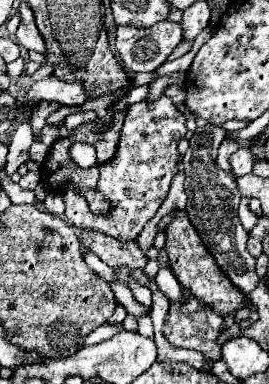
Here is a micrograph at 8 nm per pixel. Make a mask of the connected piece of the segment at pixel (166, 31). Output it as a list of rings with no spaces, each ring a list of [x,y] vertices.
[[[168,19],[148,29],[126,25],[116,29],[116,51],[124,67],[134,73],[150,73],[158,69],[180,41],[180,23]]]

